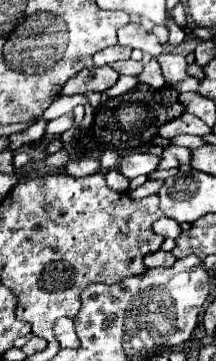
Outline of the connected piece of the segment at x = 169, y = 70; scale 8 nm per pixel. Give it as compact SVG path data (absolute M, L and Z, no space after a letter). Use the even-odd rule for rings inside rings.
M162 53L156 57L156 61L160 63L162 67L162 73L164 73L164 79L166 81L182 81L186 79L186 59L184 55L174 55L174 53Z

